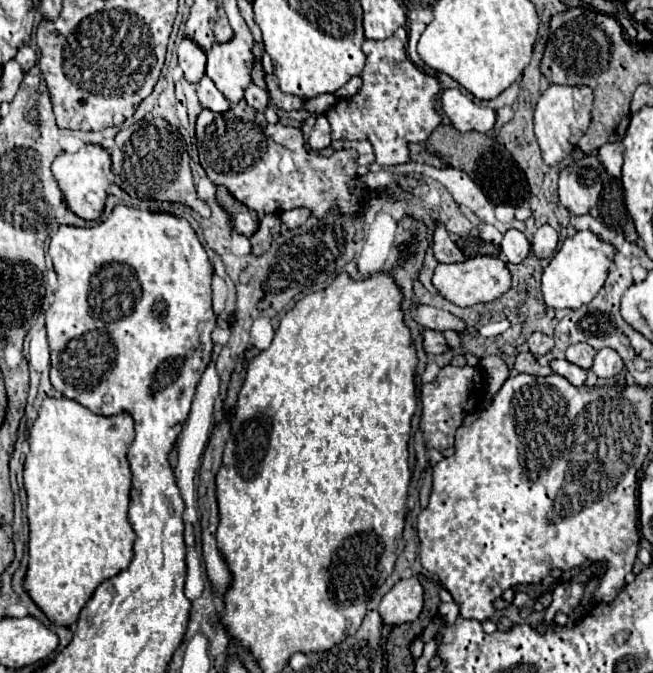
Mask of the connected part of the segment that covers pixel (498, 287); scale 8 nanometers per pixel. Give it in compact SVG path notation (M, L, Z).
M470 257L462 263L438 263L438 267L434 269L432 285L450 303L458 307L472 307L476 303L488 303L498 299L510 289L512 281L506 263L498 257Z

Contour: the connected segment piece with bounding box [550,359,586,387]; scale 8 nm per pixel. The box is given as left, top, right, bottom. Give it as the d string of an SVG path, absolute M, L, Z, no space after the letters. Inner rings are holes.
M552 359L552 361L550 361L550 367L552 367L554 373L566 377L566 379L568 379L572 385L576 385L576 387L582 387L584 381L586 381L586 371L580 369L578 365L566 361L566 359Z

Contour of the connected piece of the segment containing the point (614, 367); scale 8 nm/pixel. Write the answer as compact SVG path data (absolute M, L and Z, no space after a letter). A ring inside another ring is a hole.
M604 347L604 349L600 349L600 351L596 353L592 371L594 371L598 377L614 377L614 375L618 375L622 369L624 369L622 357L620 357L614 349Z

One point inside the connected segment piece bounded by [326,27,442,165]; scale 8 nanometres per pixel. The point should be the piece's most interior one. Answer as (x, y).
(397, 104)

